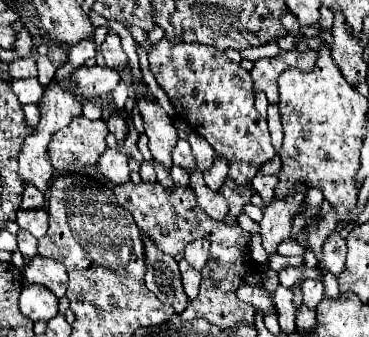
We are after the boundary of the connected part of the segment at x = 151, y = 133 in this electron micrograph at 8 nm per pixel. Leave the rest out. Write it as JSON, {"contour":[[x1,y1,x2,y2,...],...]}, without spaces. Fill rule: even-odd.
{"contour":[[140,96,136,100,136,106,140,108,140,116,144,120,144,132,150,138,148,146,150,146,152,158,170,170,170,166,172,166,172,154,170,152,178,140,176,126,172,122,172,118,152,98]]}

